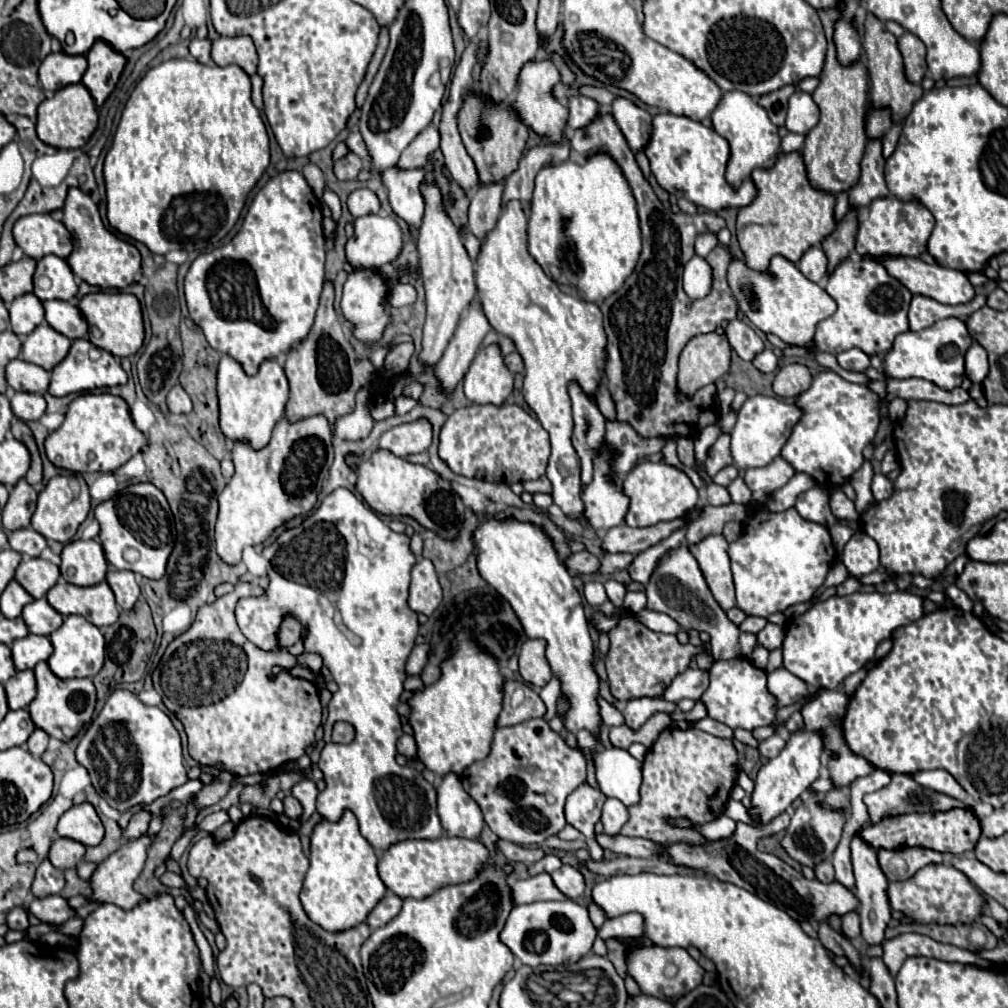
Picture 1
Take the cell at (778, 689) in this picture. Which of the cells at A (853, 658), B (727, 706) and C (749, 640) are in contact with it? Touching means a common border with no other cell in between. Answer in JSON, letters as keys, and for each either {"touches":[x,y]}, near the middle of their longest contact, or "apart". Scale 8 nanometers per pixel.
{"A":{"touches":[797,676]},"B":{"touches":[769,692]},"C":"apart"}

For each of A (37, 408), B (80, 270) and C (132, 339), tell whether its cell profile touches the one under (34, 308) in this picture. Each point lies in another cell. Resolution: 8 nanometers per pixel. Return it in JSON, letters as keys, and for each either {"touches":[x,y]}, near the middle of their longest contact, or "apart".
{"A":"apart","B":"apart","C":"apart"}

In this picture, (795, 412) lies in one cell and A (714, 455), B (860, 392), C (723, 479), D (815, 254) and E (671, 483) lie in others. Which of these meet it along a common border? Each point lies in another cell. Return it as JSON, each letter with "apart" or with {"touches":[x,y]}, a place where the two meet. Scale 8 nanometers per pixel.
{"A":{"touches":[730,449]},"B":{"touches":[795,426]},"C":{"touches":[737,467]},"D":"apart","E":"apart"}

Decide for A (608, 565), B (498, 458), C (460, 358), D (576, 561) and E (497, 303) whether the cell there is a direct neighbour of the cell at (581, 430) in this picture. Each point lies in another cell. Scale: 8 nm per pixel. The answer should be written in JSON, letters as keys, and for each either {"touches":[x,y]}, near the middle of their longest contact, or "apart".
{"A":"apart","B":"apart","C":"apart","D":"apart","E":{"touches":[573,424]}}

